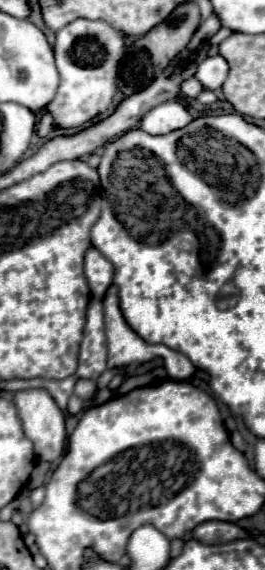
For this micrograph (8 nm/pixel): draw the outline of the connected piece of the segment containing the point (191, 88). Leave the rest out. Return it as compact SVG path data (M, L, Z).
M195 77L187 79L187 81L183 83L183 87L181 87L181 93L183 93L183 95L187 95L187 97L193 97L193 99L195 99L201 91L203 91L203 85L201 85Z

